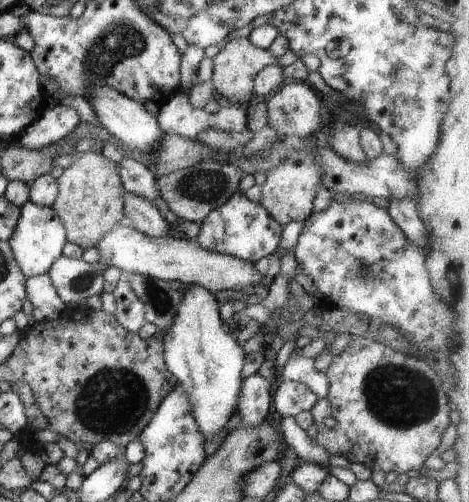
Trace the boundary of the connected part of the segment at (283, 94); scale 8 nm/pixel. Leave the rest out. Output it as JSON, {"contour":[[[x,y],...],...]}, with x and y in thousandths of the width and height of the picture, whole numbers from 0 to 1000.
{"contour":[[[610,159],[593,183],[567,197],[571,249],[588,263],[597,263],[603,275],[631,271],[640,279],[657,279],[682,255],[682,231],[691,223],[691,211],[695,205],[684,199],[678,183],[657,161]]]}

